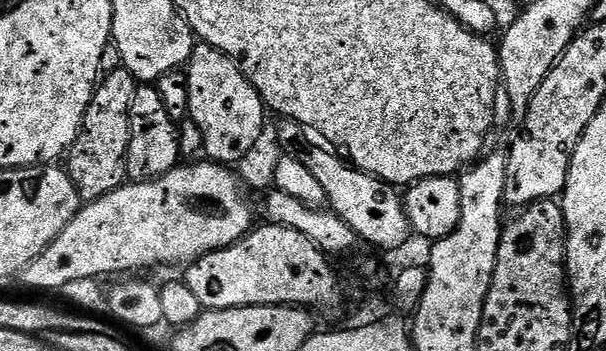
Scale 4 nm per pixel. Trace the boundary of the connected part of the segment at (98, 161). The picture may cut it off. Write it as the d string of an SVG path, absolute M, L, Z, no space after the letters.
M109 69L102 74L99 84L95 86L95 94L85 111L81 131L73 147L65 154L67 174L84 202L101 199L120 189L128 180L127 156L131 134L129 115L137 82L135 76L127 69Z

